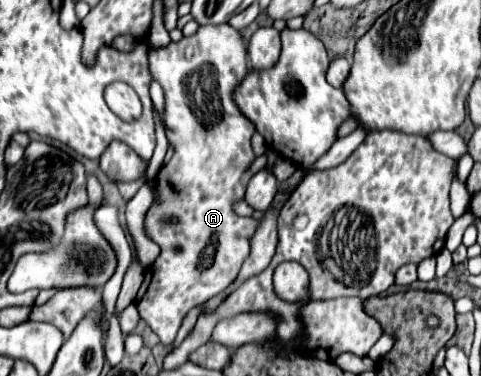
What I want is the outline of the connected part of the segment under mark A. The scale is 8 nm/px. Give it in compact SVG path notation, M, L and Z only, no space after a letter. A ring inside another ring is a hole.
M228 23L224 25L202 25L190 37L182 37L180 41L172 41L166 47L148 49L148 69L152 77L164 89L164 123L168 143L174 147L172 159L160 169L156 199L146 215L146 235L160 247L160 255L150 265L150 275L142 281L140 291L136 295L136 307L140 319L160 337L162 345L170 345L176 337L176 331L186 317L186 313L208 301L212 295L224 291L228 283L238 275L244 259L250 253L250 241L258 229L258 219L240 217L234 211L234 203L244 199L244 175L254 163L254 153L250 139L256 133L256 127L248 117L238 109L232 99L232 93L248 75L246 63L246 43L240 33L232 29ZM176 215L178 223L166 223L168 217ZM172 247L180 247L180 253L172 257ZM218 255L238 255L238 259L218 259Z

